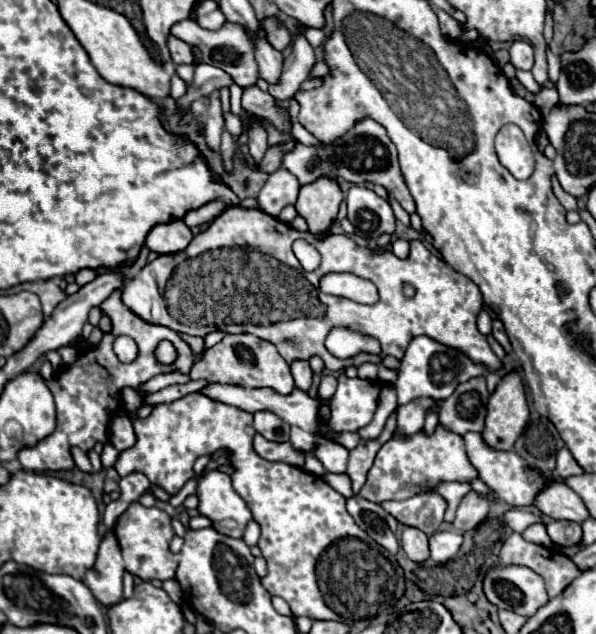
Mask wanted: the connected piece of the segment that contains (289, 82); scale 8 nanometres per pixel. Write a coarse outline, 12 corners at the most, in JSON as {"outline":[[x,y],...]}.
{"outline":[[302,32],[292,38],[282,76],[268,92],[278,104],[292,98],[316,62]]}

